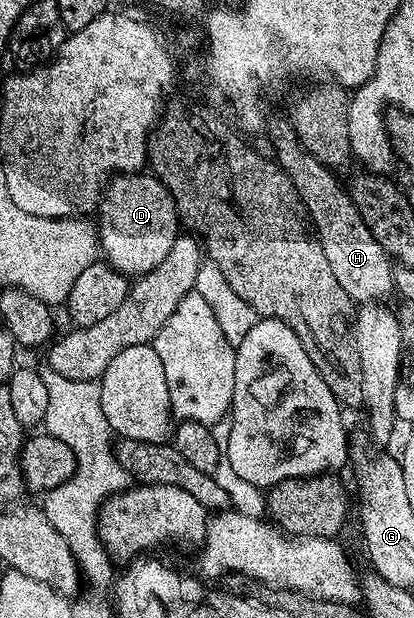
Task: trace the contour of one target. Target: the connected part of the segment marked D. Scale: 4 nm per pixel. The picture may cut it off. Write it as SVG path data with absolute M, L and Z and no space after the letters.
M119 173L110 180L102 197L100 204L100 212L102 216L97 216L96 222L98 224L98 242L100 244L101 254L104 256L105 262L109 263L111 267L115 267L117 271L121 271L127 277L137 277L148 273L156 265L160 265L160 261L164 261L164 257L168 257L168 251L172 249L172 245L178 240L180 234L180 220L178 218L178 210L174 207L174 198L171 197L168 189L159 179L154 178L150 173Z

